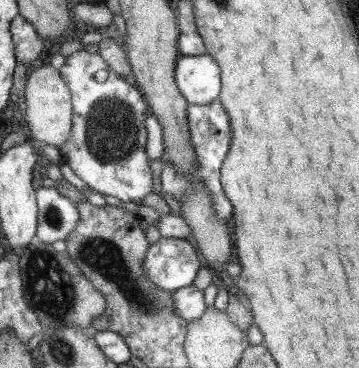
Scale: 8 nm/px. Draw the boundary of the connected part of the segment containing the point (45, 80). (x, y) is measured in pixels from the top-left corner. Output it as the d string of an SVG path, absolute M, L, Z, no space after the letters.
M43 65L32 72L26 82L25 99L27 125L25 128L29 136L42 145L50 144L62 146L70 138L70 127L74 122L72 117L72 104L67 82L60 77L58 69L44 67Z

